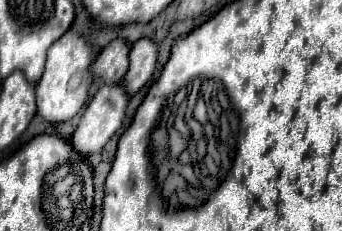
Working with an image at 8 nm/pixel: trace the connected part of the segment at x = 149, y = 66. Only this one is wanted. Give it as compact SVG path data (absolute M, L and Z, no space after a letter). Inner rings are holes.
M141 38L131 48L131 64L123 78L127 92L133 96L139 92L153 76L157 62L157 44L151 38Z

